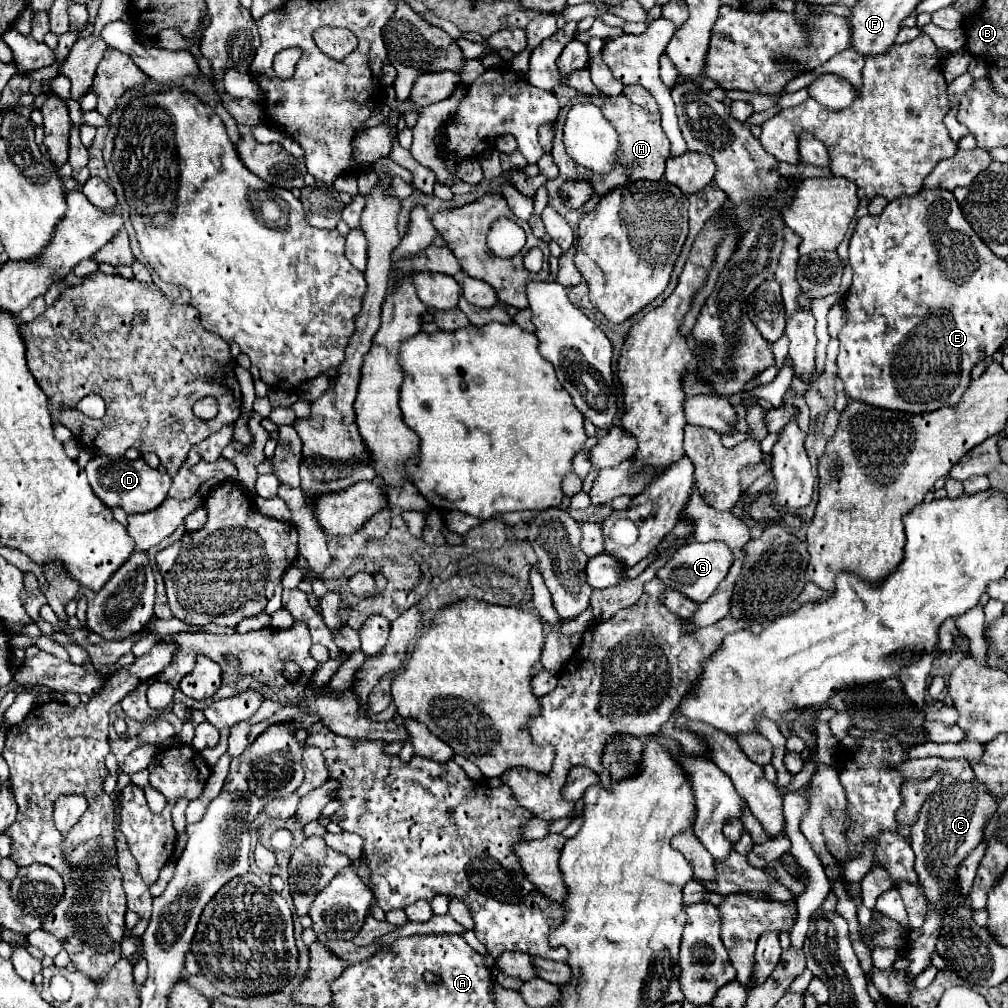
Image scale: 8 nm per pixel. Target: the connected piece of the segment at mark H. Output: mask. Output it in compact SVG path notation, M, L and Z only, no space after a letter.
M619 94L615 98L607 98L607 106L603 108L601 104L601 110L605 112L605 118L611 122L611 124L617 124L617 132L619 132L619 140L621 140L621 158L619 158L619 164L615 166L613 172L609 174L595 174L579 164L575 164L575 160L571 160L567 154L565 154L565 148L563 148L563 132L561 132L561 124L557 122L555 124L555 134L553 134L553 148L551 148L551 156L559 168L559 176L555 180L547 180L547 190L549 190L549 206L555 208L559 212L559 206L563 204L561 200L561 186L567 182L567 180L585 180L593 186L593 196L591 200L585 204L585 212L589 212L589 208L595 208L595 204L601 200L601 196L605 196L611 188L617 188L617 186L623 186L623 184L629 184L629 182L635 182L635 180L659 180L663 176L663 170L665 170L665 160L669 156L669 140L665 136L665 132L661 130L659 126L659 112L651 114L649 110L633 104L625 94Z

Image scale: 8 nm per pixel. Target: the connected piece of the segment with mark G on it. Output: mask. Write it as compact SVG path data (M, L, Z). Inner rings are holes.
M689 542L683 548L679 548L673 558L657 572L657 576L667 584L667 588L683 592L687 598L695 602L705 602L719 586L719 582L727 576L729 568L733 564L733 552L723 542Z

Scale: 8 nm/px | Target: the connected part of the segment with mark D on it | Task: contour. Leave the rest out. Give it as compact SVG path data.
M97 454L93 460L85 466L89 484L93 492L103 500L109 508L123 508L127 514L139 514L139 512L149 512L151 508L157 508L169 492L171 486L171 476L163 474L151 466L143 458L137 460L127 460L125 456L107 456L107 454Z

